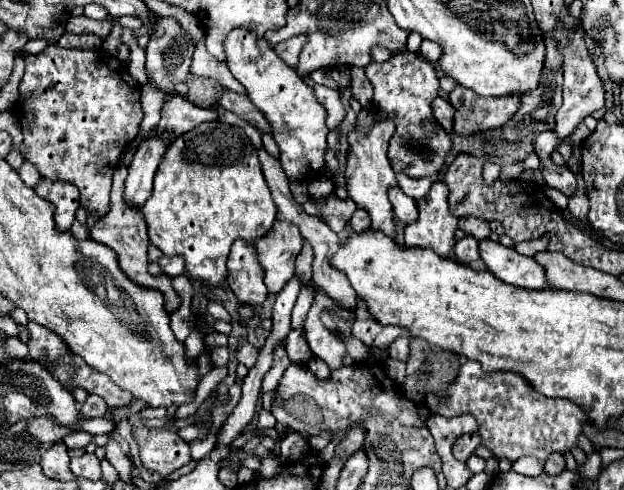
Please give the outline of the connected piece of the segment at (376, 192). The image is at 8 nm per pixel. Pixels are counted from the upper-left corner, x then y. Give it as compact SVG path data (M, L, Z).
M376 117L376 125L372 131L362 133L358 129L354 129L352 133L348 133L348 143L350 143L350 155L346 161L346 169L344 169L344 179L346 179L346 189L350 199L364 209L370 215L370 229L372 231L380 231L392 239L396 239L396 221L394 221L394 211L392 211L392 203L388 199L388 189L396 187L396 173L390 167L390 161L386 157L386 149L388 149L388 141L394 135L394 121L392 119L380 119Z

